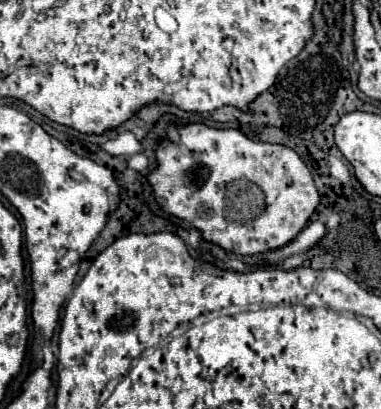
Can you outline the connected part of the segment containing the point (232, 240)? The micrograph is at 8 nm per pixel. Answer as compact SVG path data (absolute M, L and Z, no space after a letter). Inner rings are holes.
M188 124L176 130L180 134L180 144L172 144L168 140L160 142L156 150L158 166L148 176L154 196L166 212L188 220L202 232L204 240L244 256L280 248L298 236L312 212L315 212L320 196L310 170L292 148L254 142L240 130L232 128L216 130L204 124Z

